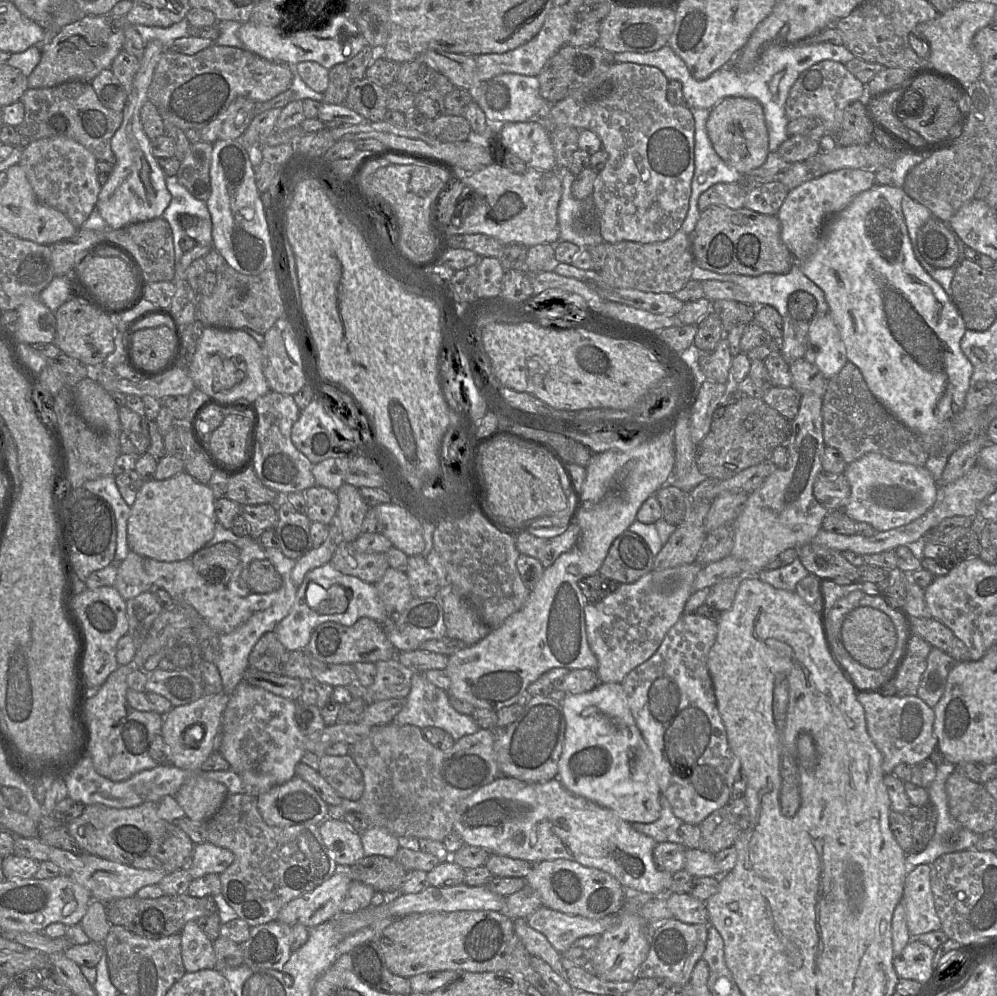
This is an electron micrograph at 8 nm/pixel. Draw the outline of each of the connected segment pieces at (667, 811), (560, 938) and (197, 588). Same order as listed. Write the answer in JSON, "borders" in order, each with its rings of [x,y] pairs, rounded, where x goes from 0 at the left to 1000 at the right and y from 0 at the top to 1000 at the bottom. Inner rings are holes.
{"borders":[[[[664,797],[662,807],[663,818],[660,823],[654,826],[632,827],[638,834],[655,841],[659,847],[664,845],[684,847],[685,842],[681,838],[681,831],[685,824],[676,818],[670,802]]],[[[544,910],[529,921],[528,927],[547,939],[556,953],[565,958],[576,950],[579,943],[605,938],[618,927],[618,919],[592,923]]],[[[144,561],[144,571],[154,590],[166,592],[178,607],[192,607],[204,623],[220,638],[232,636],[255,615],[249,608],[248,598],[236,597],[226,588],[208,586],[195,570],[192,561],[178,564]]]]}

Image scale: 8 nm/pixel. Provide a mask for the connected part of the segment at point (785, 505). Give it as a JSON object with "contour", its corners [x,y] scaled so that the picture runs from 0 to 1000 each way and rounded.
{"contour":[[[816,395],[804,396],[798,419],[793,423],[793,437],[788,445],[790,463],[786,470],[776,470],[765,486],[751,496],[748,506],[734,526],[736,547],[733,557],[743,564],[744,576],[760,578],[782,555],[791,550],[803,550],[814,544],[830,516],[815,497],[815,487],[824,472],[824,457],[828,449],[825,441],[824,399]]]}

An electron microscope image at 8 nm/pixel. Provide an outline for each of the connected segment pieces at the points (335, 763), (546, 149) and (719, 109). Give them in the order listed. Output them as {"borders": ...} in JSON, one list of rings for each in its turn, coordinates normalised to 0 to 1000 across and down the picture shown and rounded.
{"borders":[[[[350,757],[321,758],[319,775],[343,801],[358,804],[363,800],[364,776]]],[[[507,123],[499,139],[504,150],[520,157],[530,169],[559,171],[552,134],[542,123]]],[[[729,97],[712,109],[708,124],[711,140],[725,163],[744,176],[765,166],[771,155],[770,131],[763,103],[756,98]]]]}

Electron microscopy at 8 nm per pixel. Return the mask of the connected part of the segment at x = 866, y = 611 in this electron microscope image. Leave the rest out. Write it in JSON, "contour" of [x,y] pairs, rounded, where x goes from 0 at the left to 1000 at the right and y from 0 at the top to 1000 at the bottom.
{"contour":[[[860,609],[853,613],[844,630],[847,651],[867,670],[882,672],[893,662],[900,646],[900,636],[895,622],[876,609]]]}

